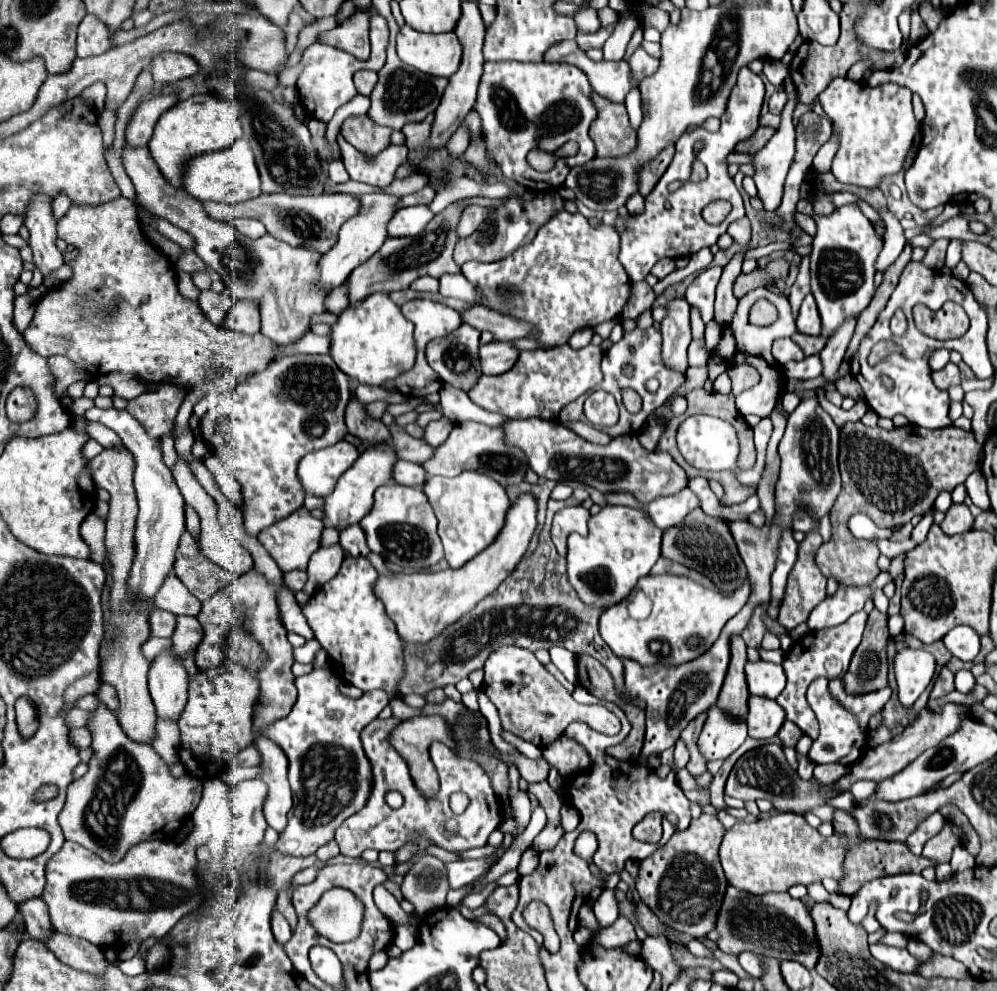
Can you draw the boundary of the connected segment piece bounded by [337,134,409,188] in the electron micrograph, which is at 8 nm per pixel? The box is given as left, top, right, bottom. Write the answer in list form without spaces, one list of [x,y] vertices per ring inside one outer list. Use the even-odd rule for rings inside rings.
[[[337,134],[337,142],[341,148],[341,160],[345,164],[345,170],[349,172],[349,178],[355,182],[365,182],[377,188],[387,188],[401,162],[407,160],[407,146],[405,144],[390,144],[377,158],[367,158],[361,152],[357,152],[341,134]]]

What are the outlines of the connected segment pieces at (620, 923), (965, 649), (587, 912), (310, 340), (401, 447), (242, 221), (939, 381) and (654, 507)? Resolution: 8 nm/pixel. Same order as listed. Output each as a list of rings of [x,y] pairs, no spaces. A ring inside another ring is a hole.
[[[617,918],[611,926],[607,926],[607,928],[603,928],[599,934],[597,934],[597,938],[595,938],[595,942],[597,942],[597,946],[601,946],[601,948],[617,948],[617,946],[625,946],[625,944],[629,944],[629,942],[633,942],[633,940],[637,940],[637,942],[641,942],[637,936],[635,936],[635,928],[627,918]]]
[[[957,626],[957,628],[949,630],[941,642],[947,646],[947,650],[953,656],[957,656],[959,660],[965,660],[965,662],[971,662],[979,654],[979,636],[969,626]]]
[[[583,904],[583,906],[579,908],[579,924],[593,928],[593,930],[595,930],[595,934],[599,932],[597,922],[595,922],[595,916],[593,916],[593,910],[591,910],[591,906],[589,906],[589,904]]]
[[[307,332],[297,344],[293,346],[281,346],[285,354],[305,352],[305,354],[329,354],[329,336],[317,336],[313,332]]]
[[[391,424],[391,436],[393,436],[393,446],[399,450],[399,456],[403,460],[415,462],[415,464],[423,464],[425,460],[433,458],[435,448],[431,444],[427,444],[425,440],[417,440],[413,436],[409,436],[401,426]]]
[[[239,218],[235,220],[235,228],[243,234],[243,236],[249,236],[249,238],[259,238],[265,234],[265,226],[257,220],[251,220],[251,218]]]
[[[949,362],[943,370],[933,372],[933,382],[937,388],[949,388],[949,386],[957,386],[959,384],[959,368],[957,364]]]
[[[683,490],[675,496],[657,498],[651,504],[647,504],[647,516],[657,528],[667,530],[679,524],[697,506],[699,506],[699,500],[695,498],[695,494],[691,490]]]

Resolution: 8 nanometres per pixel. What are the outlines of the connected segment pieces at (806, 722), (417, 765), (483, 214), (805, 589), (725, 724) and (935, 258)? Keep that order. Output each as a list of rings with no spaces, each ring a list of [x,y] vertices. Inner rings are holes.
[[[861,610],[839,626],[807,632],[805,636],[801,636],[799,640],[793,642],[789,652],[785,652],[785,660],[783,660],[781,666],[783,666],[785,676],[787,676],[787,686],[775,700],[785,710],[785,718],[795,722],[809,738],[817,738],[819,724],[817,724],[817,718],[813,716],[813,710],[809,710],[805,692],[807,692],[809,684],[819,676],[823,676],[823,678],[841,678],[847,672],[851,656],[853,656],[853,652],[857,650],[857,646],[861,642],[865,622],[867,622],[867,612]]]
[[[417,716],[417,718],[405,720],[391,734],[391,744],[407,760],[417,788],[421,788],[421,794],[425,794],[427,798],[431,798],[439,790],[438,774],[429,756],[429,744],[433,744],[433,742],[443,742],[445,746],[455,748],[453,738],[449,736],[449,726],[445,724],[445,720],[441,720],[441,716]]]
[[[469,206],[463,214],[461,214],[461,220],[457,224],[457,234],[459,238],[465,238],[469,234],[473,234],[487,218],[489,218],[489,208],[483,208],[483,206]]]
[[[809,532],[807,538],[801,542],[799,546],[799,556],[797,556],[797,562],[793,566],[793,570],[789,572],[789,580],[787,580],[787,592],[785,592],[785,598],[783,598],[783,604],[781,604],[781,612],[779,612],[779,624],[783,624],[785,628],[795,628],[797,624],[805,622],[807,616],[811,614],[811,610],[825,600],[825,584],[827,584],[827,578],[821,574],[821,570],[817,568],[815,564],[815,552],[817,548],[821,546],[821,536],[819,532]]]
[[[709,708],[709,718],[697,740],[699,752],[707,760],[725,760],[747,738],[747,726],[743,720],[735,720],[719,708]]]
[[[945,238],[935,240],[933,246],[927,250],[927,254],[923,258],[923,264],[929,266],[929,268],[933,268],[933,270],[941,270],[943,268],[943,262],[945,262],[947,244],[949,244],[949,240],[945,240]]]

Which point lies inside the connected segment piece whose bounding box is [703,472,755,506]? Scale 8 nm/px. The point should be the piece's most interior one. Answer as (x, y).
(735, 492)

